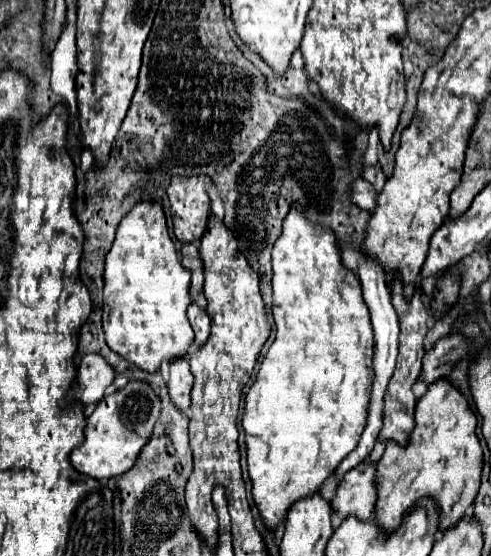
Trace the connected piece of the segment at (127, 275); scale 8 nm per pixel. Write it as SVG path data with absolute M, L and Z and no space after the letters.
M147 203L131 209L117 227L115 245L105 261L105 291L103 291L103 333L111 351L131 361L135 367L155 373L163 361L171 363L169 397L173 405L187 413L193 375L189 361L175 361L189 355L193 329L187 319L191 273L177 257L175 245L167 231L167 221L161 205Z

